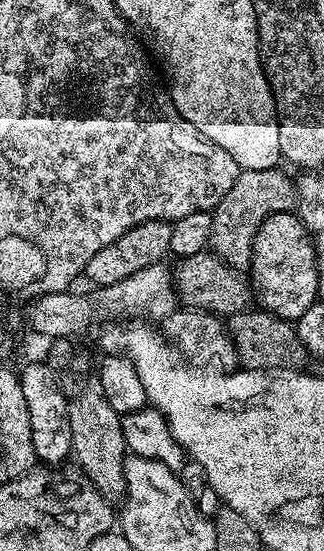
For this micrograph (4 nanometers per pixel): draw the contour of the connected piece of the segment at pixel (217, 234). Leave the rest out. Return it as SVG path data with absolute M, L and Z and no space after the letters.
M277 166L266 170L241 170L226 198L222 198L222 202L218 202L218 206L211 211L208 248L215 256L223 256L233 268L244 270L249 267L254 238L266 218L279 212L293 211L297 207L296 180L288 177L282 169L283 167Z

